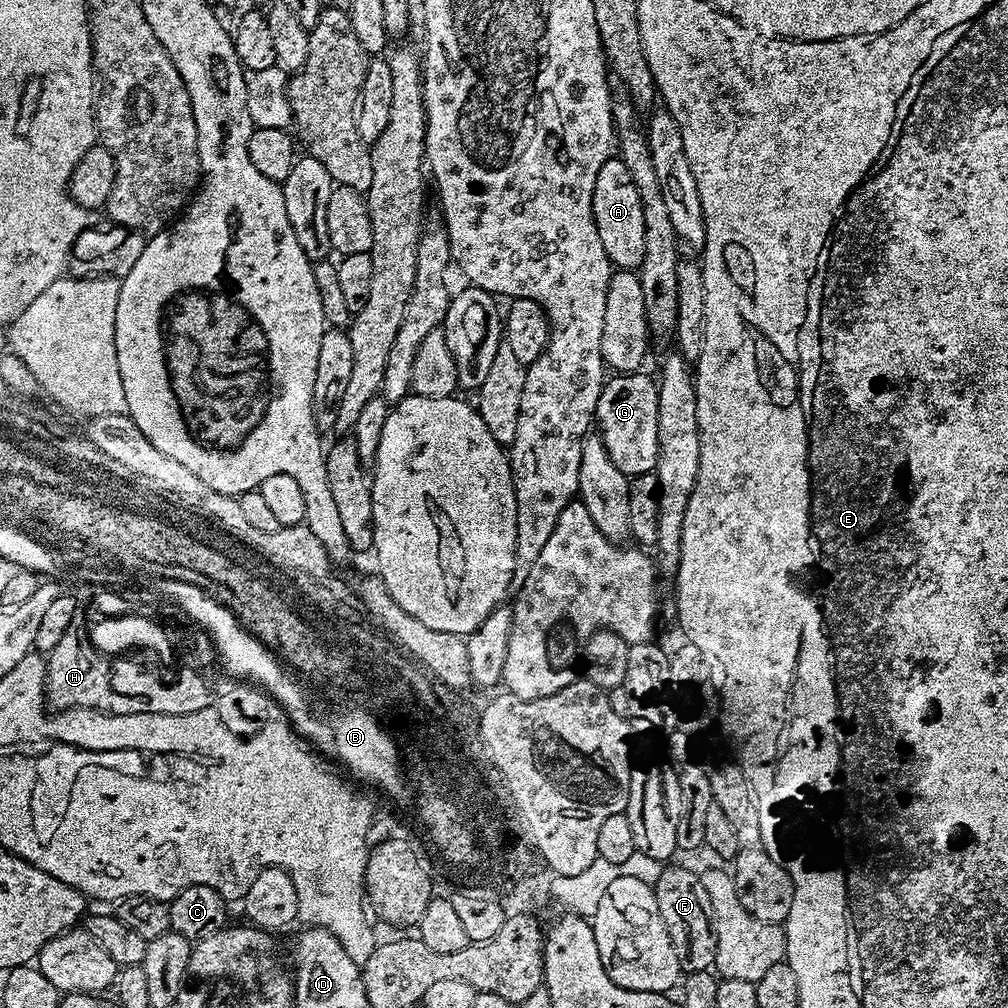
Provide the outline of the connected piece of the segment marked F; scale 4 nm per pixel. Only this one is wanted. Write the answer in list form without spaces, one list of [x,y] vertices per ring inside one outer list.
[[[670,867],[662,868],[661,877],[654,885],[658,914],[662,914],[666,934],[670,934],[670,946],[674,946],[674,954],[678,954],[681,973],[707,972],[716,963],[716,935],[712,925],[710,894],[706,894],[706,886],[702,886],[699,871]]]

